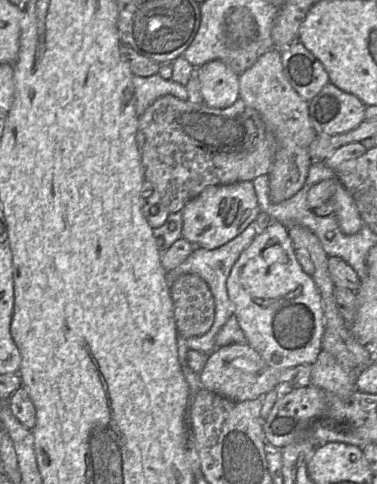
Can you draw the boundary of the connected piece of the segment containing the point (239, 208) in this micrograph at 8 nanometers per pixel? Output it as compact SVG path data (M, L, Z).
M252 181L207 187L182 208L182 238L194 246L218 248L242 233L259 212Z

